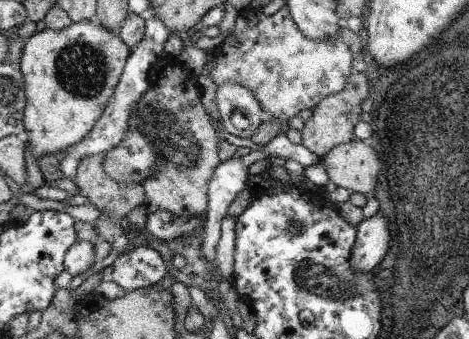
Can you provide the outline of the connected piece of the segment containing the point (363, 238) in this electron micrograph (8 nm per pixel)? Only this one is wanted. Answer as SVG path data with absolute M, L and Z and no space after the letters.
M377 212L373 217L363 220L357 227L349 263L355 271L369 273L383 261L391 247L389 219L383 213Z

